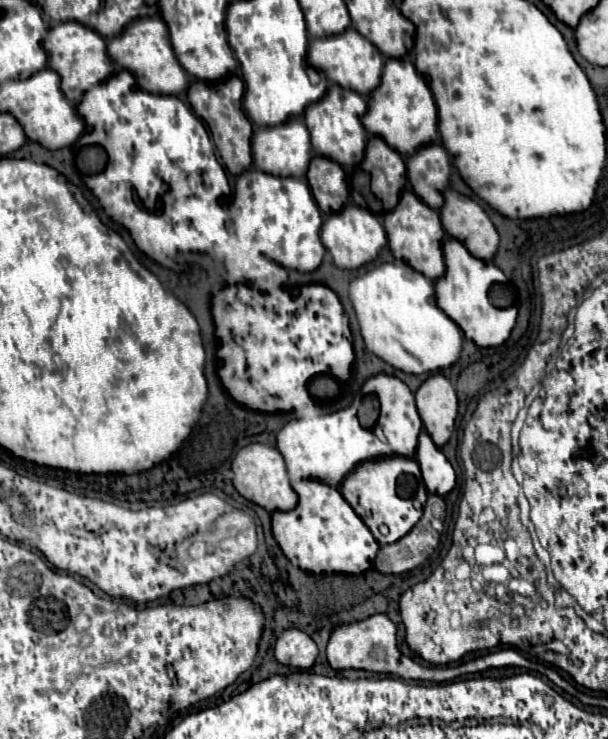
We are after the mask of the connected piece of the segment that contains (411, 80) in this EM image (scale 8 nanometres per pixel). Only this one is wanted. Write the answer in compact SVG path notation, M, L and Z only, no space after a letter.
M408 58L386 60L382 82L368 98L368 108L366 114L362 116L362 124L370 134L382 136L382 140L386 140L386 144L390 144L390 148L394 148L402 156L410 156L418 146L436 140L438 136L436 104L426 80L418 74L412 60Z

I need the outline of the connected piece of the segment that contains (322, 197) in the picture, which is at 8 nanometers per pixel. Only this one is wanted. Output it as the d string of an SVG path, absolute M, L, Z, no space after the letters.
M314 156L308 164L306 180L318 208L326 216L338 212L346 204L348 200L346 174L340 168L340 164L334 164L334 160L326 160L324 156Z

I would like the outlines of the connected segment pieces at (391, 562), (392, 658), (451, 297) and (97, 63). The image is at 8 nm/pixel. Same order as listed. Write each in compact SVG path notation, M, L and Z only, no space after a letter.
M430 494L428 500L426 500L426 504L424 504L424 514L422 514L420 522L406 536L402 536L400 540L396 540L392 544L380 546L380 550L376 554L376 560L374 560L376 570L382 572L382 574L400 574L400 572L412 570L418 564L422 564L434 552L434 548L440 542L440 534L444 530L444 518L446 518L444 498L438 496L438 494Z
M372 614L366 620L358 620L358 622L350 622L350 624L346 622L346 624L334 626L334 630L330 632L328 646L326 646L326 654L328 654L328 662L334 670L358 668L358 670L394 674L394 676L400 676L400 678L406 678L406 680L430 680L430 682L448 682L448 680L454 680L456 676L464 676L464 674L470 674L470 672L480 672L480 670L486 670L486 668L500 668L500 666L520 666L520 668L542 672L542 674L546 672L546 666L532 664L530 660L526 660L524 656L520 656L512 648L482 654L478 658L462 662L460 666L432 666L432 668L420 666L412 658L406 658L406 656L400 654L400 650L396 646L396 628L394 628L392 620L386 614Z
M446 238L442 242L442 252L446 260L446 272L434 284L436 306L442 308L442 312L446 312L464 332L464 336L474 344L484 348L500 346L510 336L516 324L518 306L510 306L510 308L492 306L488 300L488 290L494 283L509 283L509 279L496 264L470 256L470 252L466 252L466 248L454 238Z
M62 22L52 26L46 36L48 38L42 40L42 46L48 54L48 66L58 72L60 88L72 104L78 104L78 100L82 100L82 92L86 90L86 86L104 82L114 72L114 62L106 56L106 42L102 40L102 36L98 36L98 32L90 32L90 28L82 24Z

